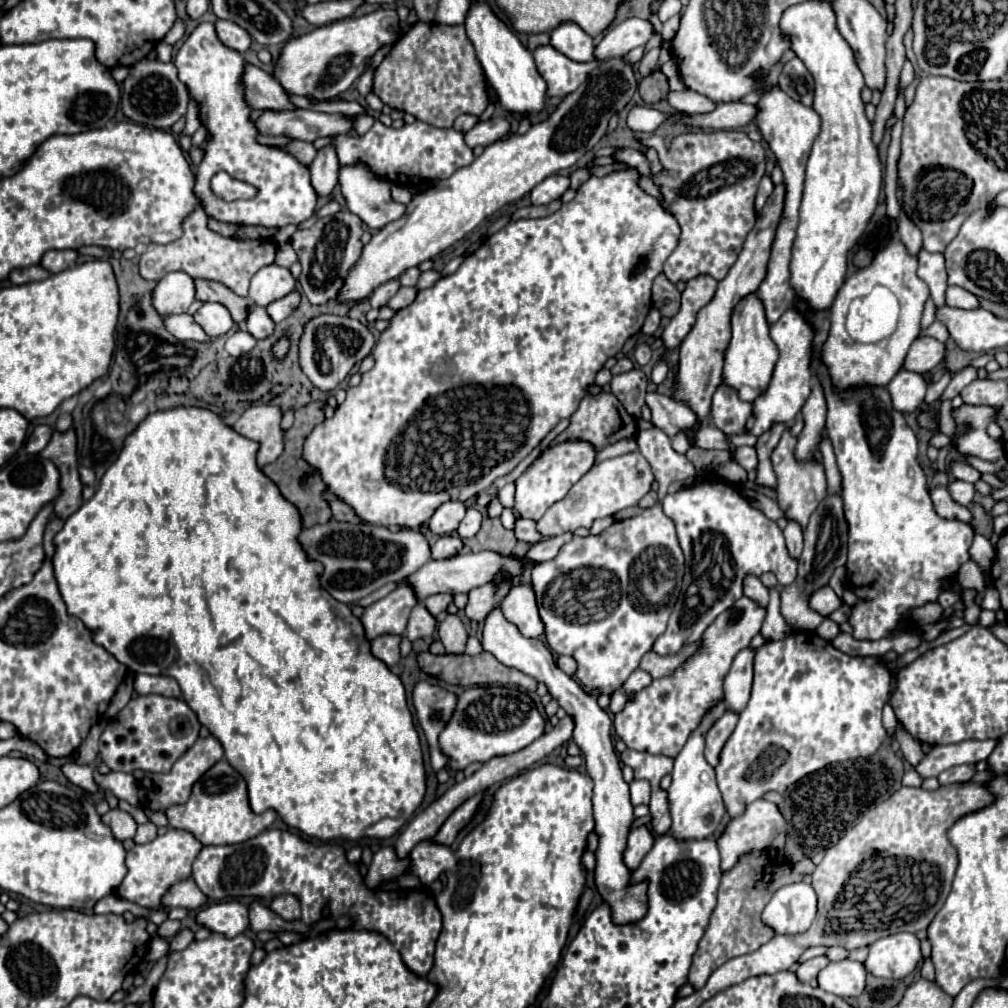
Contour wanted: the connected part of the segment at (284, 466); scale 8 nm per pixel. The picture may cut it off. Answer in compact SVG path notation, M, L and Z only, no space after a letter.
M319 400L319 402L311 402L303 408L299 408L295 412L293 426L287 430L283 454L275 462L271 462L269 466L263 466L263 472L279 486L281 494L299 508L301 518L303 518L303 528L309 528L309 526L315 526L315 524L325 524L325 522L331 520L329 502L323 498L323 494L327 492L327 486L325 486L325 482L321 482L321 474L317 474L317 468L309 466L303 460L303 440L309 436L309 432L317 424L321 424L325 420L325 414L323 414L325 406L327 406L327 402Z

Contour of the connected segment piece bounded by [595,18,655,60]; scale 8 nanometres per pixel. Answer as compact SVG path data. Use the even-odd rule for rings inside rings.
M629 18L605 34L601 44L595 48L595 56L597 60L605 60L609 56L625 56L629 50L647 44L653 32L655 28L649 20Z

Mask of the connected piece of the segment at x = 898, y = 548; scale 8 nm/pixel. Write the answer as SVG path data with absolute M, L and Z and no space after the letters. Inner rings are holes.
M819 312L819 314L809 314L809 320L813 324L813 328L817 330L817 336L815 336L815 362L813 362L813 372L821 378L821 384L825 388L825 396L827 396L827 436L833 444L833 450L835 450L835 456L837 456L837 466L839 466L839 472L843 476L843 502L845 502L845 518L849 522L849 558L847 558L847 586L859 596L863 598L865 602L853 606L853 612L851 612L851 618L849 618L849 624L853 626L853 636L863 640L863 638L869 638L869 640L879 640L879 638L885 638L889 636L889 632L893 628L897 628L899 624L903 622L909 622L903 618L903 614L913 608L913 606L923 606L927 602L937 602L937 596L941 594L941 586L945 580L953 578L959 570L959 566L963 562L969 560L969 546L973 542L973 530L969 524L963 524L959 520L945 520L941 516L937 516L935 508L933 508L933 502L929 498L929 490L927 490L927 480L925 480L925 474L921 470L921 466L917 464L917 440L915 440L915 434L913 430L907 426L905 418L901 412L897 412L891 404L891 396L885 388L877 388L877 386L865 386L865 388L857 388L857 390L851 390L851 392L843 392L843 394L835 394L831 390L831 384L829 384L829 376L825 372L825 366L821 364L821 358L819 358L819 352L821 352L821 346L823 342L827 340L827 330L829 330L829 312Z

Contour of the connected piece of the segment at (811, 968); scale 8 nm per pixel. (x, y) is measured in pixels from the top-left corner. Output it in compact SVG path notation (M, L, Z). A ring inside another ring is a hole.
M817 956L817 958L813 958L813 960L803 962L803 964L797 968L797 972L795 972L795 974L797 974L799 982L807 984L807 982L811 982L813 978L817 978L819 970L823 970L827 964L829 964L829 960L827 960L825 956Z

